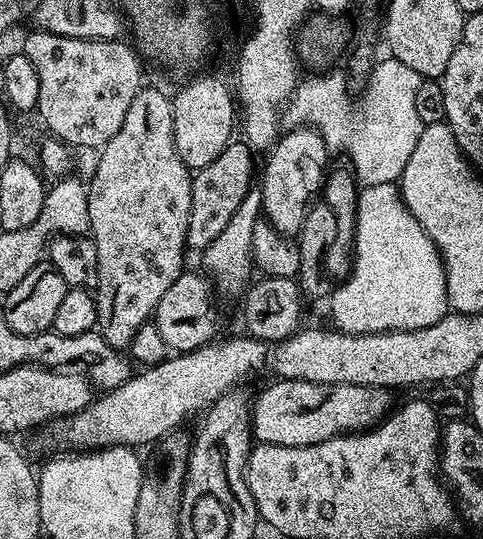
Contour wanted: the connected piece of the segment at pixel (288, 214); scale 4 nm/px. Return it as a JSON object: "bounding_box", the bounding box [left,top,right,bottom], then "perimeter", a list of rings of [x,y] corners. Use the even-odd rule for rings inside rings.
{"bounding_box":[260,128,327,236],"perimeter":[[[313,128],[288,130],[274,143],[268,157],[270,159],[267,160],[266,167],[263,170],[261,167],[260,170],[263,215],[271,222],[278,234],[297,236],[308,215],[306,205],[310,202],[310,193],[314,189],[316,191],[319,189],[324,171],[327,169],[326,144]]]}

